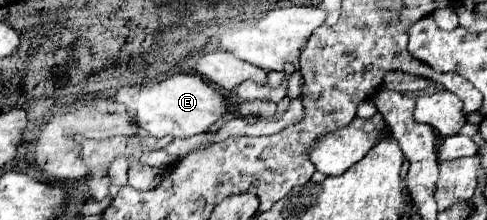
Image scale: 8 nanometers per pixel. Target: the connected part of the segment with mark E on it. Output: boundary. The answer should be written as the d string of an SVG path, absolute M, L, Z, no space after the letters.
M172 75L168 81L156 85L126 87L116 93L116 101L126 105L128 113L136 117L140 129L148 135L172 135L174 139L188 139L208 133L208 129L230 111L226 99L198 75Z

